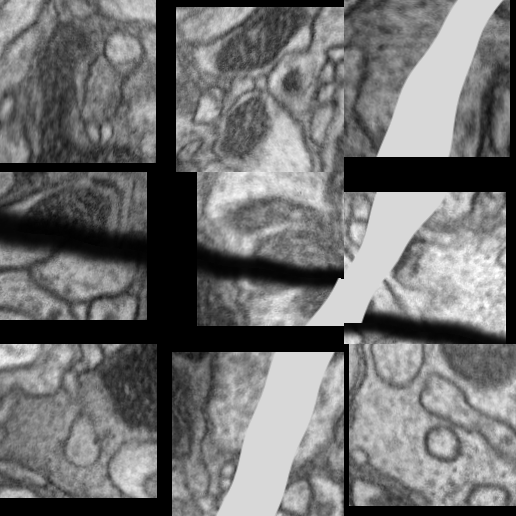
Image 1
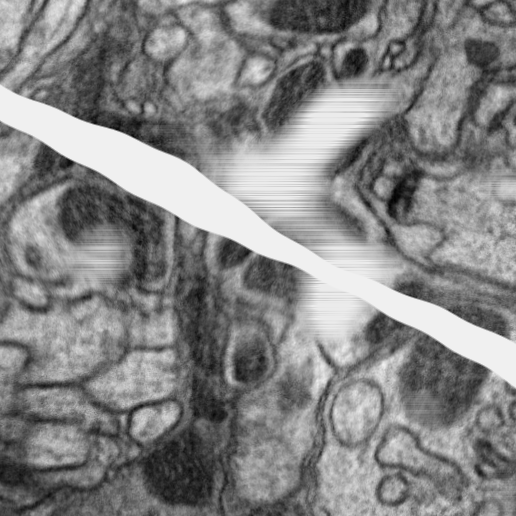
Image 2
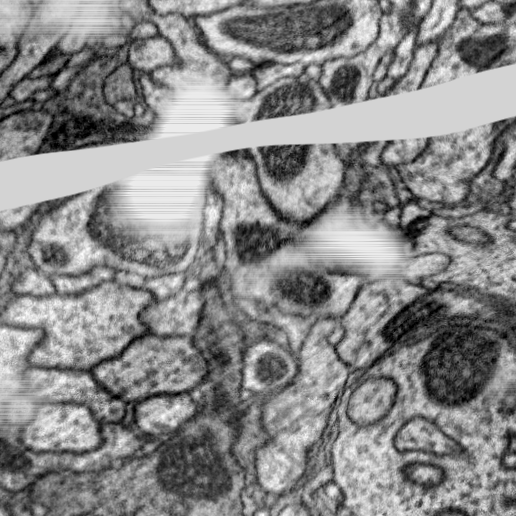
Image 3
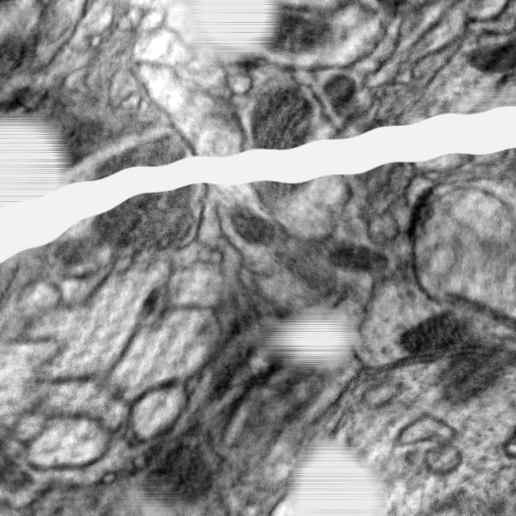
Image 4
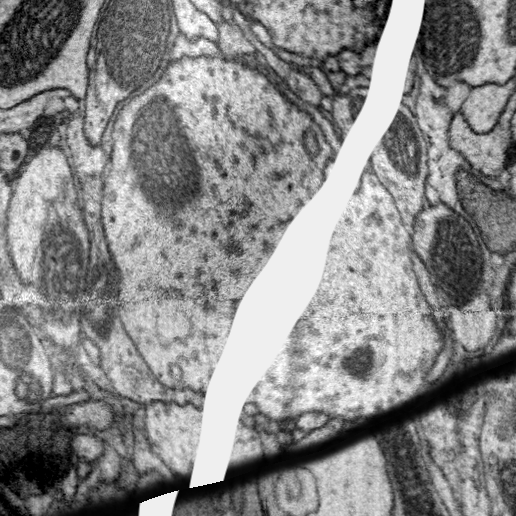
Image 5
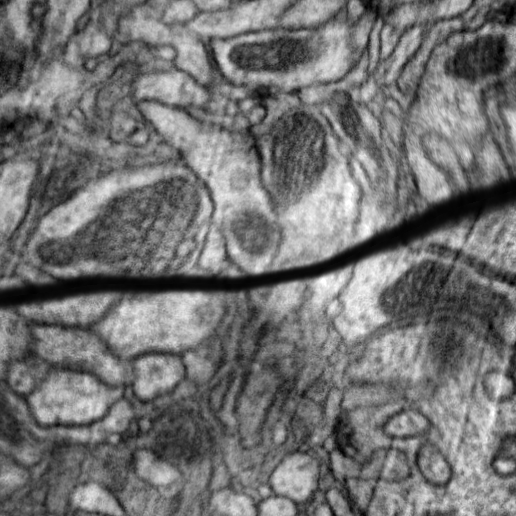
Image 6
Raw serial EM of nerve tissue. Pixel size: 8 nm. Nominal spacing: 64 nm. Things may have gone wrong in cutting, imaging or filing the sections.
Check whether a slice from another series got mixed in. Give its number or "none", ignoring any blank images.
5

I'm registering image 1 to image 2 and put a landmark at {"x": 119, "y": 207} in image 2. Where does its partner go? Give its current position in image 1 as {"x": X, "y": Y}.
{"x": 86, "y": 195}

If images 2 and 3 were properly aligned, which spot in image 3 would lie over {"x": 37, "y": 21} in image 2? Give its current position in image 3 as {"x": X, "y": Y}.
{"x": 32, "y": 20}

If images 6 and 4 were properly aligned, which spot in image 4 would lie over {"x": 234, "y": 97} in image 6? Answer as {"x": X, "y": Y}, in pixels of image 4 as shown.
{"x": 219, "y": 61}

